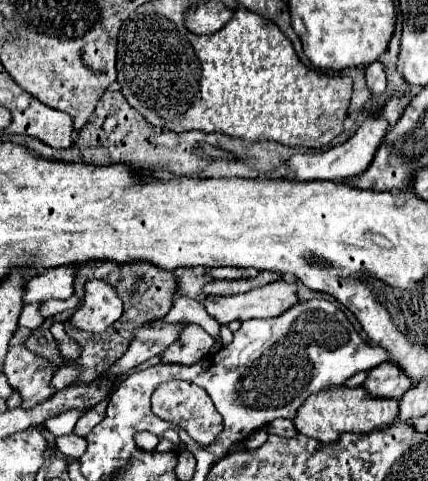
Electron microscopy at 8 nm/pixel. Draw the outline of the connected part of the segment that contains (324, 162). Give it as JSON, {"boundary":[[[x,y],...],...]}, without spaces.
{"boundary":[[[373,110],[367,120],[361,122],[359,130],[343,144],[327,150],[327,152],[317,152],[317,154],[295,154],[291,156],[285,166],[291,170],[289,180],[347,180],[353,176],[363,174],[369,164],[373,162],[373,156],[377,148],[383,142],[383,136],[389,132],[389,122],[381,116],[381,110]]]}

